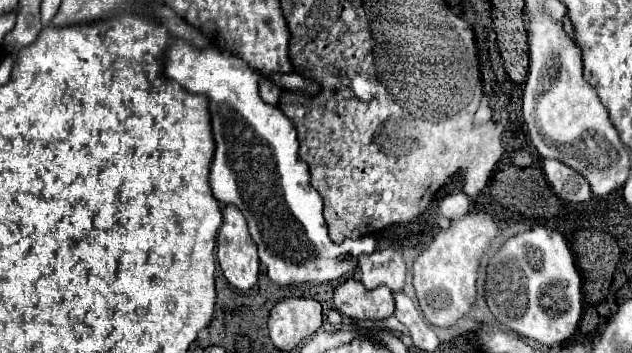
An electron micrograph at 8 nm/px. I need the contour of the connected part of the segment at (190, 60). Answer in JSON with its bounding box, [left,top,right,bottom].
[164,38,376,288]

